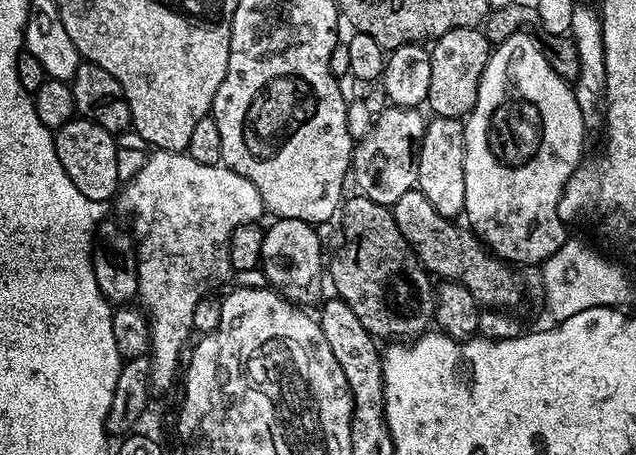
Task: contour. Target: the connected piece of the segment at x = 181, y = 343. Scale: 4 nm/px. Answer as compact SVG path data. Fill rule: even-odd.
M154 151L153 156L149 156L141 164L141 169L130 178L124 181L123 196L125 192L125 204L129 207L129 212L133 215L132 231L136 233L135 251L137 265L137 296L139 297L140 307L143 309L144 315L149 321L149 350L147 359L149 361L149 387L154 393L165 394L172 389L175 378L178 377L179 369L183 364L183 356L181 360L181 351L190 343L189 331L193 328L193 311L197 308L197 303L208 294L212 288L217 288L221 284L221 275L227 272L227 261L229 258L229 239L235 230L235 226L243 226L244 224L255 224L266 215L265 203L263 198L259 198L259 190L255 190L255 186L251 186L251 182L247 182L247 178L243 178L239 174L235 174L231 169L221 164L200 164L195 162L195 158L191 158L185 152L162 152Z

